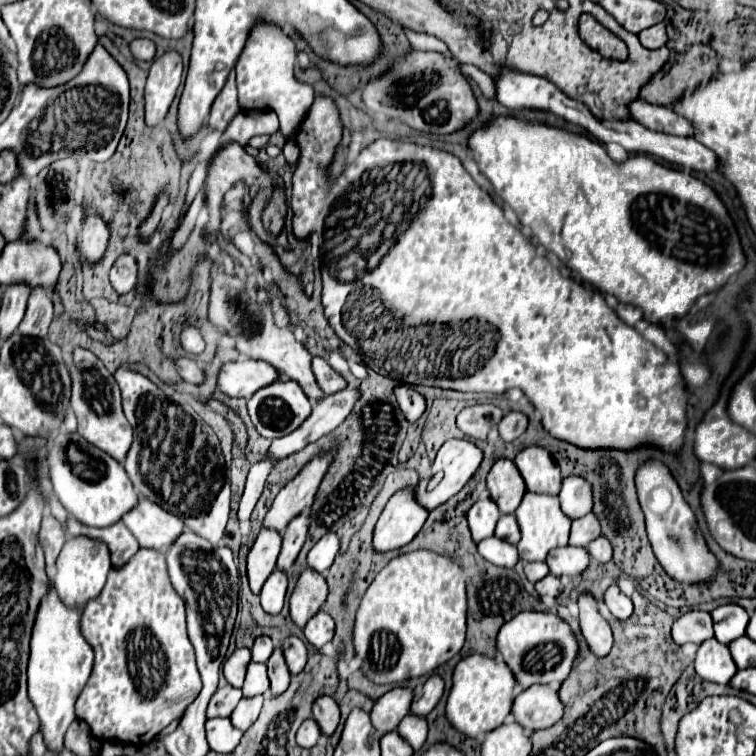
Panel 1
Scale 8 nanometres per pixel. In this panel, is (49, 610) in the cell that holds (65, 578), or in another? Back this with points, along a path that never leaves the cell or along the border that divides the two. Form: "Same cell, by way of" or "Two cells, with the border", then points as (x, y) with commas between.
Two cells, with the border (52, 579), (57, 589), (58, 597), (66, 605), (82, 611)

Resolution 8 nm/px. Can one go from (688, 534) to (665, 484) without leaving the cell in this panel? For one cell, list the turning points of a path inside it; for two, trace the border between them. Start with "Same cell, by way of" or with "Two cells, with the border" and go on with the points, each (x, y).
Same cell, by way of (674, 490)

